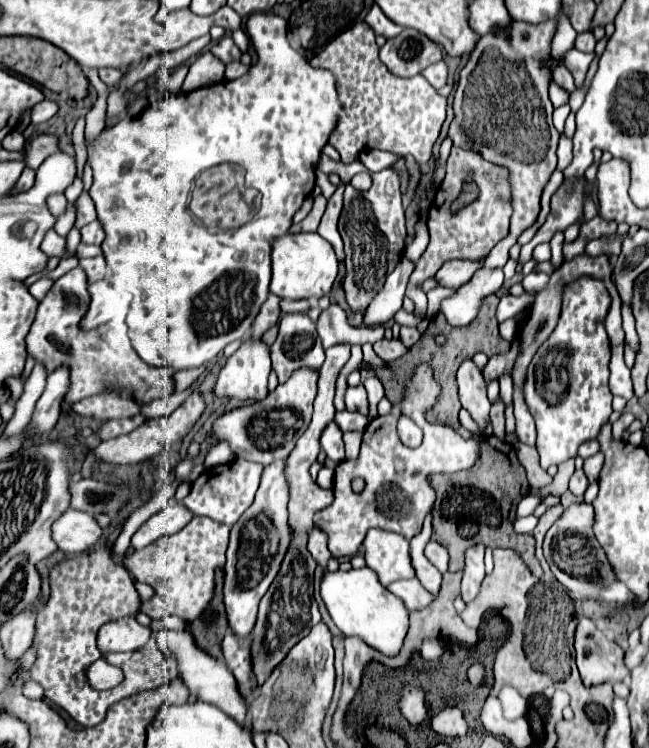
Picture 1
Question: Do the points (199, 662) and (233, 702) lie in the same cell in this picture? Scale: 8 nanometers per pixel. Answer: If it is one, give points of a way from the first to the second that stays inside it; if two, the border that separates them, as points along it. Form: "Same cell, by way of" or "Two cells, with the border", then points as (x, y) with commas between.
Same cell, by way of (220, 682)

